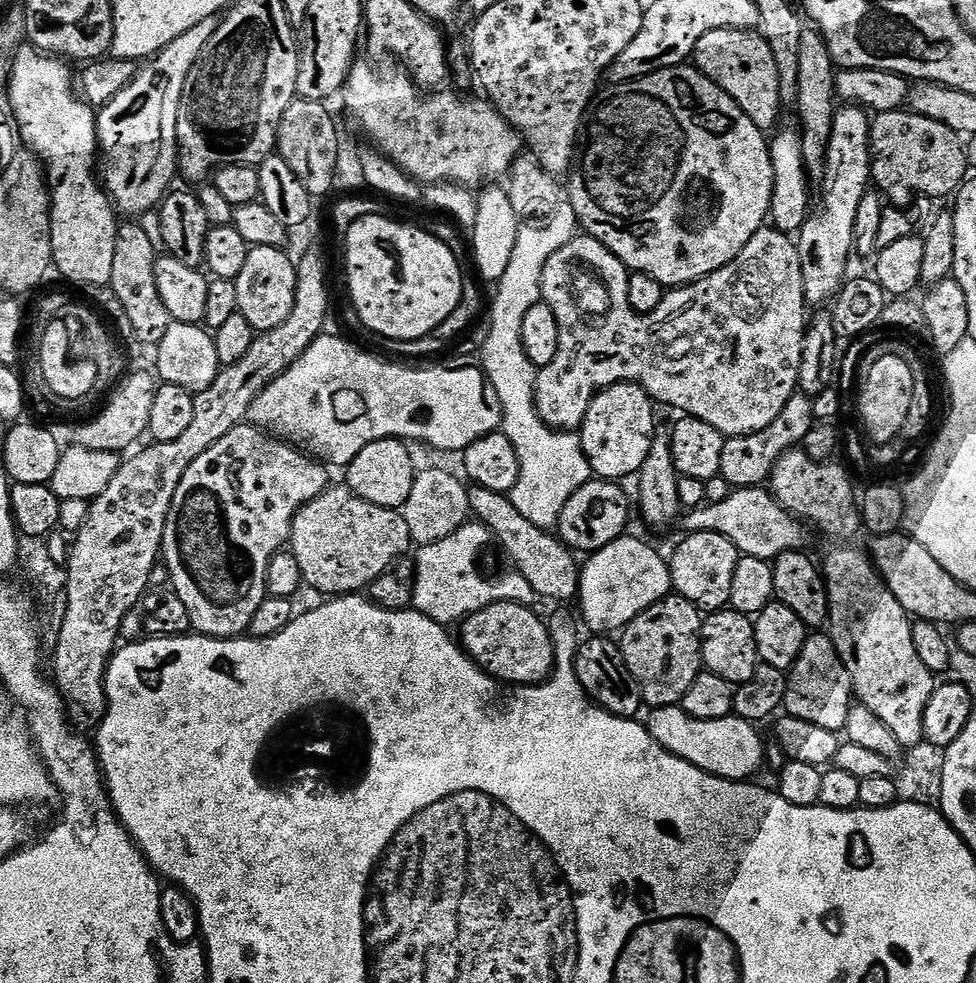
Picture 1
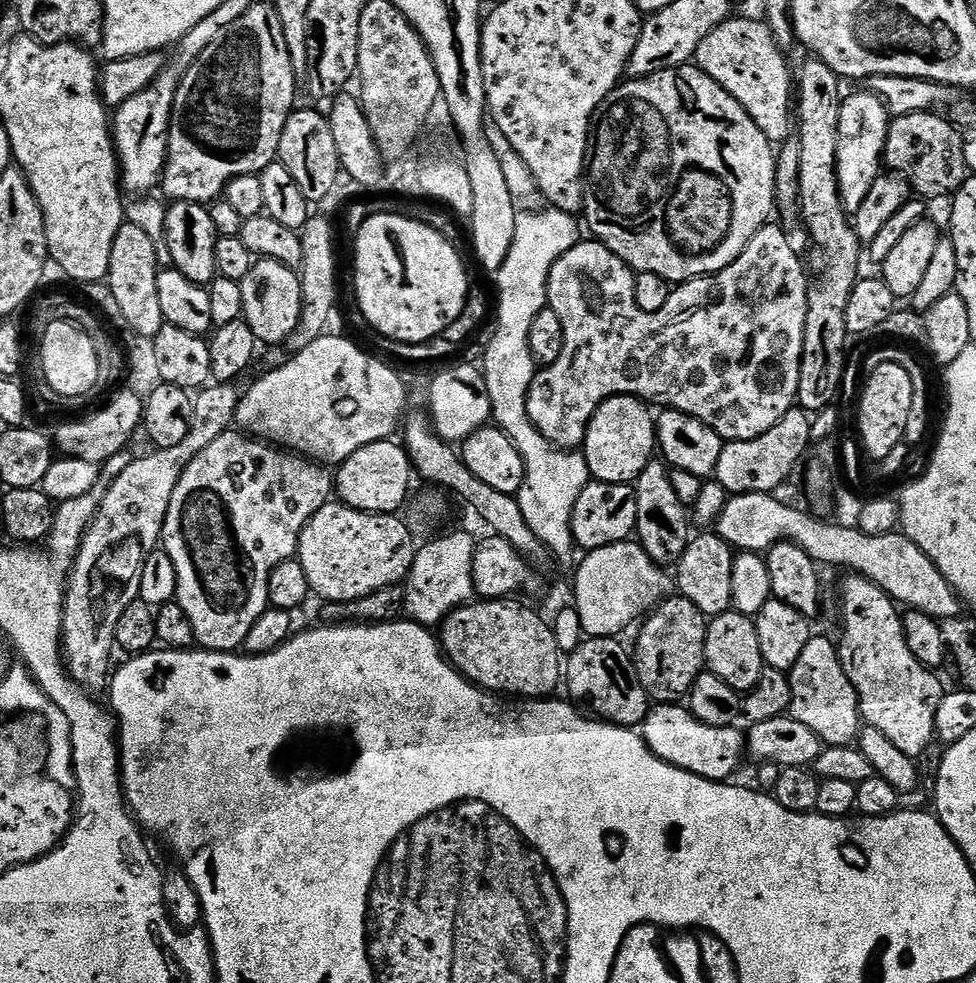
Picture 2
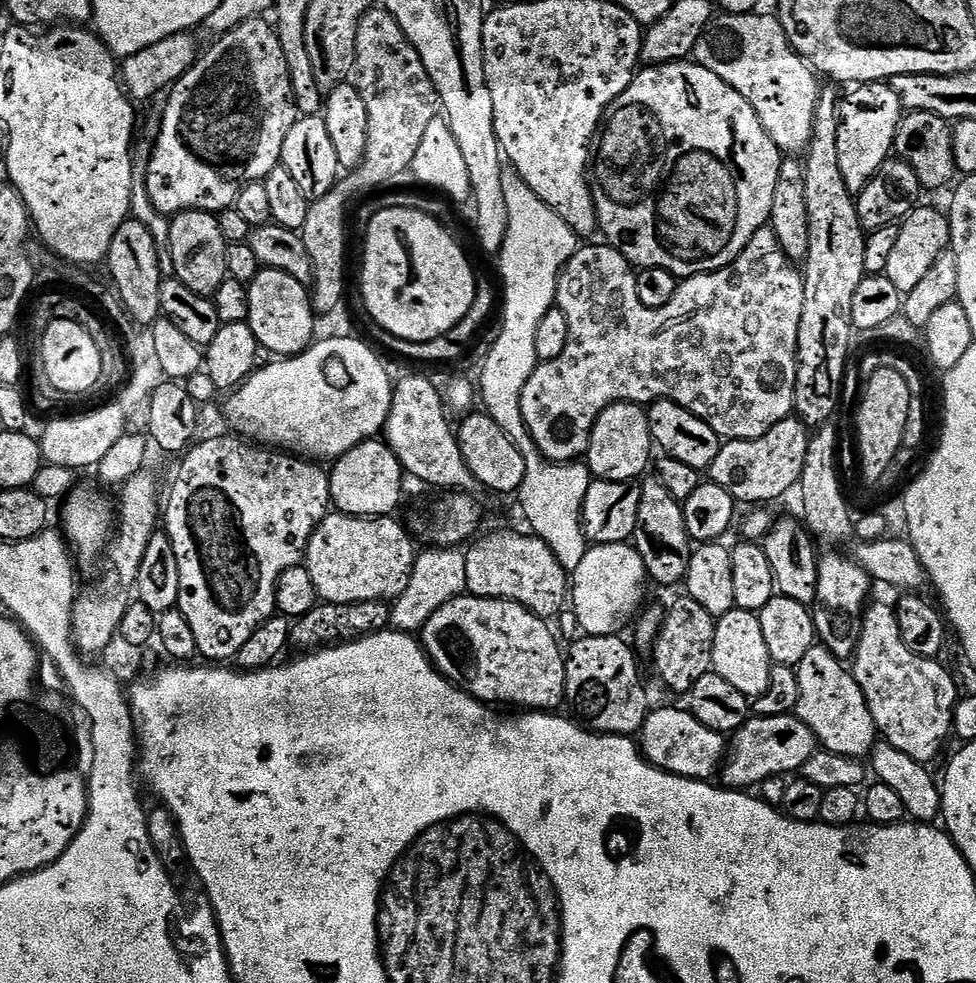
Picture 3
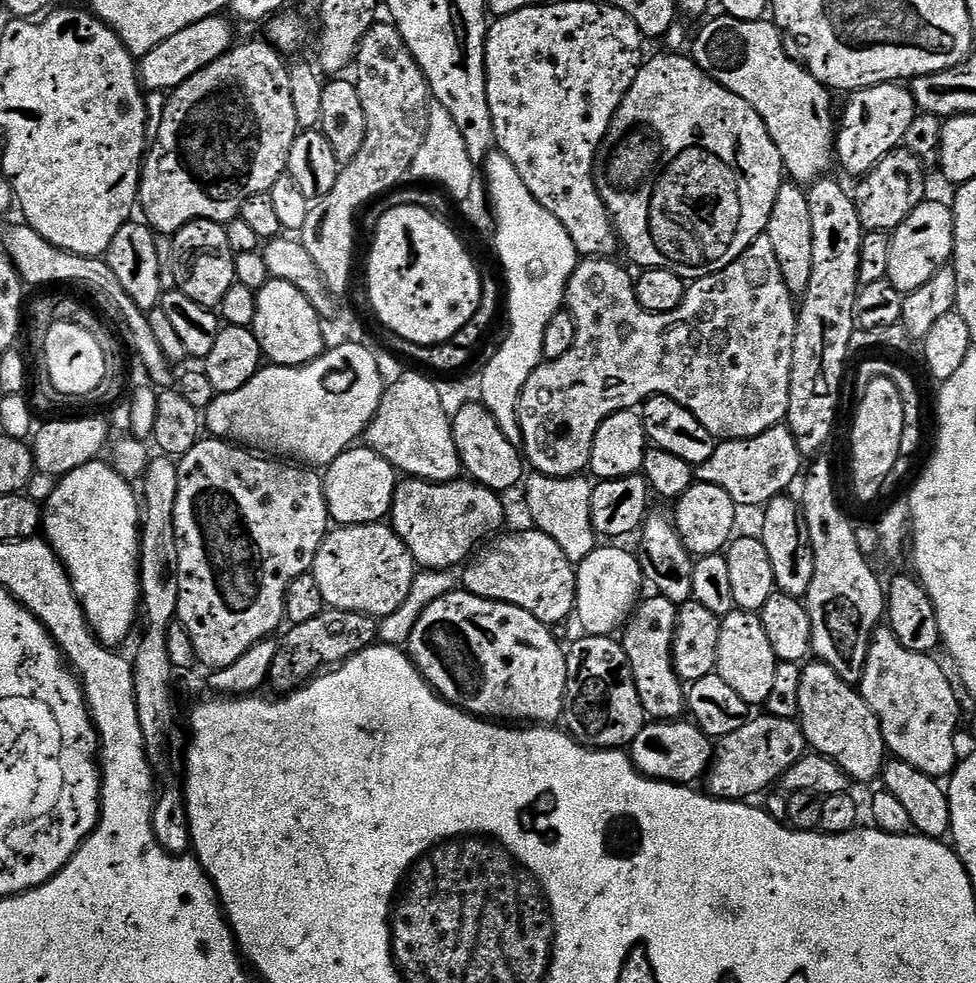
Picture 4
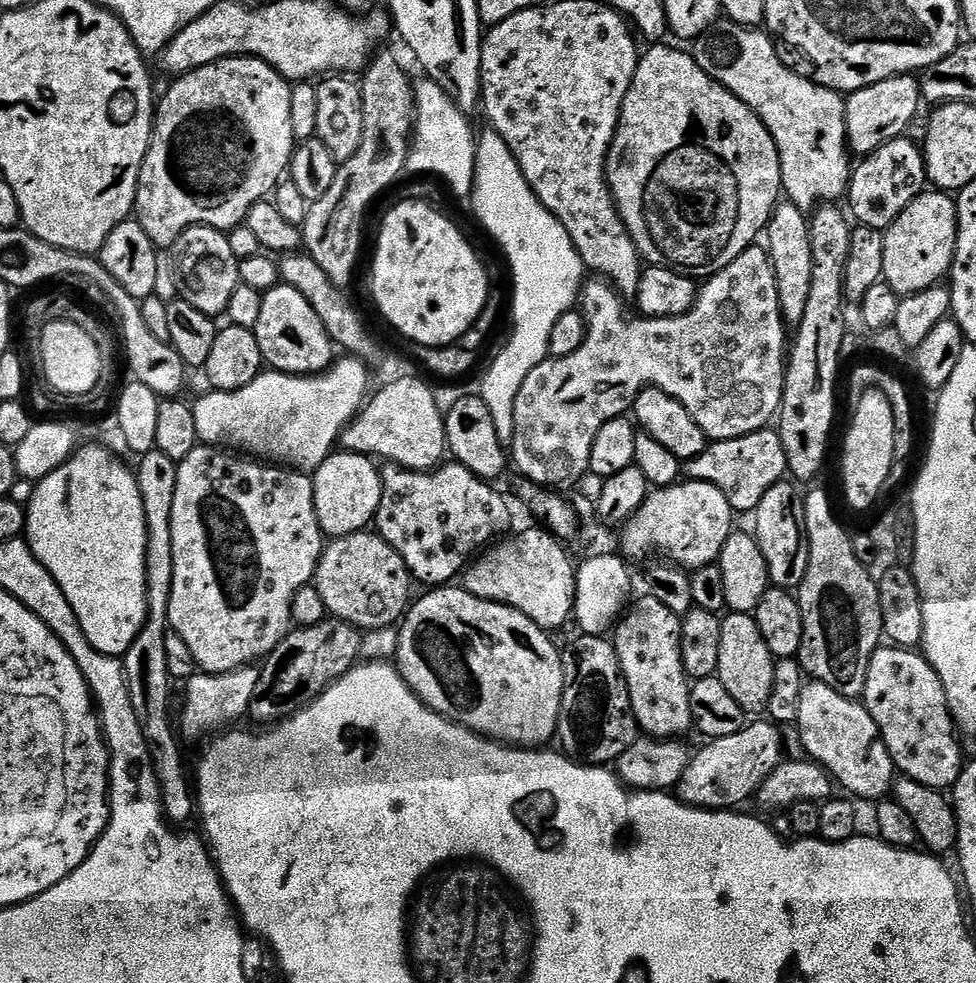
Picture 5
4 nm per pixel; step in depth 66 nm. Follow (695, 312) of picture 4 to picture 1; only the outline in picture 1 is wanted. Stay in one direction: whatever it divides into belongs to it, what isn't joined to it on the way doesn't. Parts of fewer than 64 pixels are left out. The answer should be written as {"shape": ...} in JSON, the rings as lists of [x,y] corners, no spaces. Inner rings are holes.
{"shape":[[[771,226],[759,228],[754,234],[754,238],[750,238],[750,242],[746,242],[743,250],[729,264],[722,266],[714,274],[705,276],[703,280],[696,281],[695,284],[686,284],[683,288],[671,289],[658,306],[658,310],[653,312],[641,314],[635,312],[630,306],[629,275],[629,269],[624,267],[624,263],[607,246],[587,234],[573,236],[570,242],[566,242],[566,246],[562,246],[562,250],[558,250],[558,254],[550,254],[550,262],[546,262],[546,266],[542,270],[540,290],[543,303],[548,304],[550,310],[554,310],[554,318],[558,318],[558,354],[554,354],[554,362],[550,362],[550,366],[541,368],[536,373],[536,409],[548,425],[557,430],[579,429],[580,424],[586,418],[586,410],[592,399],[602,390],[615,384],[642,386],[657,405],[669,404],[670,407],[677,408],[684,416],[693,416],[702,422],[710,422],[710,426],[714,426],[714,430],[718,430],[726,438],[754,434],[758,430],[770,426],[770,422],[774,422],[774,418],[778,418],[778,414],[782,414],[782,406],[786,406],[789,398],[797,395],[798,392],[800,363],[802,362],[806,331],[802,262],[798,258],[795,239],[789,233],[778,232]],[[588,288],[597,288],[601,292],[600,309],[596,309],[594,301],[588,300]]]}

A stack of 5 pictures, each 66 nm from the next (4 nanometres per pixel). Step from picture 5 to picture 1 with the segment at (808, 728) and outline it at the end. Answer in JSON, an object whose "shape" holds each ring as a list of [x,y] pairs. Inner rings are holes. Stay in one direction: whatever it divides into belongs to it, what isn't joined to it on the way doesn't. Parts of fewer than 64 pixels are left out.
{"shape":[[[809,635],[808,641],[802,646],[802,654],[798,654],[794,666],[787,673],[787,678],[783,706],[783,711],[787,715],[797,716],[806,722],[814,722],[814,726],[823,726],[825,730],[837,734],[843,733],[850,718],[854,693],[850,674],[840,660],[831,635]]]}

